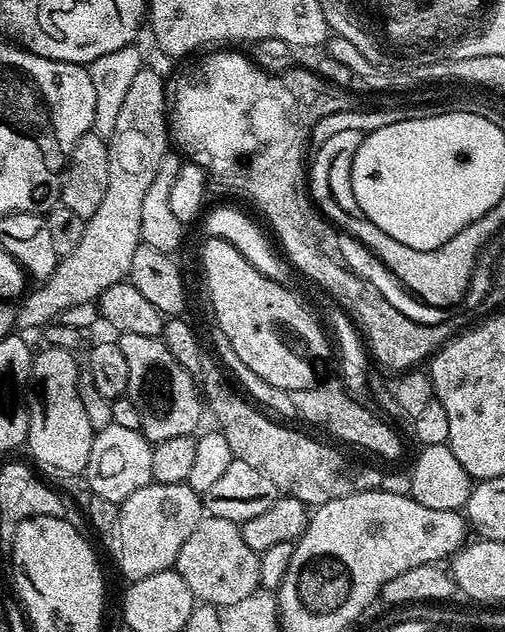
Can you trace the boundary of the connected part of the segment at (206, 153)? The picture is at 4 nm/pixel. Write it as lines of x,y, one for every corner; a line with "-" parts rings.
210,50
202,54
207,56
199,55
198,64
188,65
179,74
174,88
172,84
172,103
168,108
169,139
175,145
179,144
177,147
183,157
195,164
202,160
199,164
201,168
214,164
214,172
218,172
218,176
222,176
226,184
234,184
234,188
240,189
239,197
247,197
266,215
267,222
274,227
274,232
282,243
281,251
288,257
289,263
295,269
298,267
308,279
315,280
334,299
333,303
353,320
354,327
364,337
367,353
377,363
379,360
386,368
410,370
421,365
418,364
421,360
429,361
455,335
455,321
449,319
439,325
421,325
420,322
406,318
387,299
382,298
380,292
368,281
362,281
333,255
330,257
327,246
314,240
314,228
306,228
306,224
318,224
318,220
310,220
310,216
306,216
306,198
310,197
310,190
308,168
304,161
308,156
313,127
325,115
335,114
336,111
358,110
360,102
352,93
321,80
316,73
309,72
306,68
294,66
287,71
271,74
258,67
249,55
222,51
226,50

